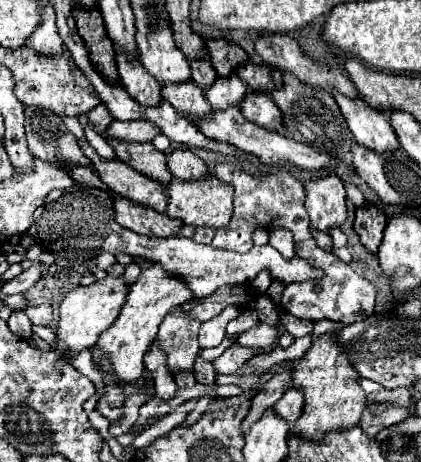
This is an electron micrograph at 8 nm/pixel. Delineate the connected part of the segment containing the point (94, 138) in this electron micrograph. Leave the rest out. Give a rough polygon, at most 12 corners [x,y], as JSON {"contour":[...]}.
{"contour":[[80,117],[88,143],[102,159],[118,159],[108,141]]}

